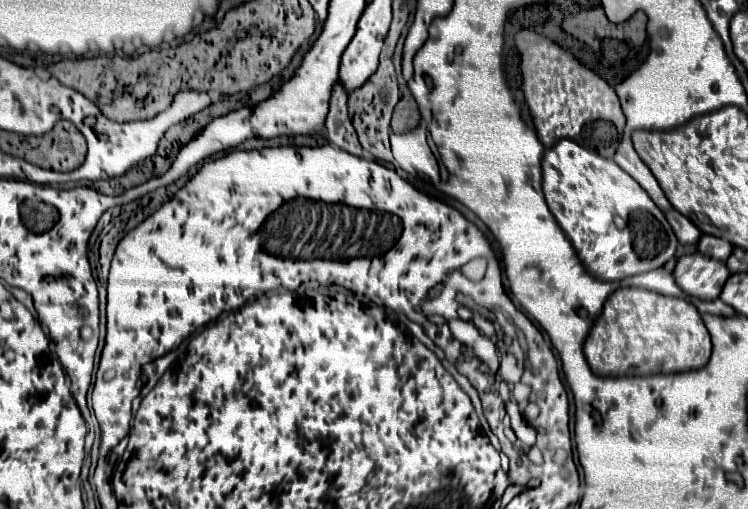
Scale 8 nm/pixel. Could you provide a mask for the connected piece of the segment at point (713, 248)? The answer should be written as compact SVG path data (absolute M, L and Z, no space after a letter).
M702 235L698 241L698 251L712 257L712 259L720 259L726 261L732 253L732 245L720 237L712 237L712 235Z

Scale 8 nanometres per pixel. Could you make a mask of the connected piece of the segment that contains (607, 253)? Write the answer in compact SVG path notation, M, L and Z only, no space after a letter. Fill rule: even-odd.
M562 139L552 149L546 149L542 177L544 197L552 215L570 239L586 271L596 279L620 281L664 267L674 257L678 239L666 215L612 159L600 157L572 139ZM614 215L626 221L624 229L614 225Z

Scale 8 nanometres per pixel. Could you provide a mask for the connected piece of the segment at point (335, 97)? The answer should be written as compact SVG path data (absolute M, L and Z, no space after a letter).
M338 79L330 95L330 111L326 115L326 135L332 145L348 153L362 155L362 147L358 143L356 131L348 119L346 99L348 99L348 91L344 89L344 83Z

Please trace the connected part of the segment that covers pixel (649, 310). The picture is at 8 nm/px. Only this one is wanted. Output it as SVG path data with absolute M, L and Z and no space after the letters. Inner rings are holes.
M626 287L614 291L604 303L602 315L584 343L586 361L594 375L654 375L700 369L712 351L708 329L696 307L678 297L666 297L648 289Z

